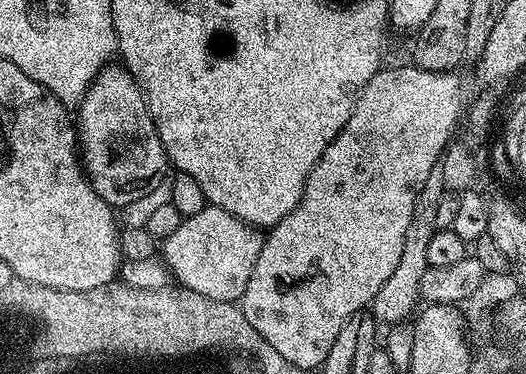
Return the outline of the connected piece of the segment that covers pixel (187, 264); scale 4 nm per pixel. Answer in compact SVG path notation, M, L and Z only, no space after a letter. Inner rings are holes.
M208 205L201 209L201 213L186 216L177 233L173 233L173 237L162 240L161 259L167 264L174 278L175 275L179 278L176 280L182 286L219 302L235 303L242 300L245 285L249 285L249 277L253 273L253 265L257 265L257 257L261 253L263 241L264 236L256 228L242 223L240 219L233 217L233 213L225 209Z

